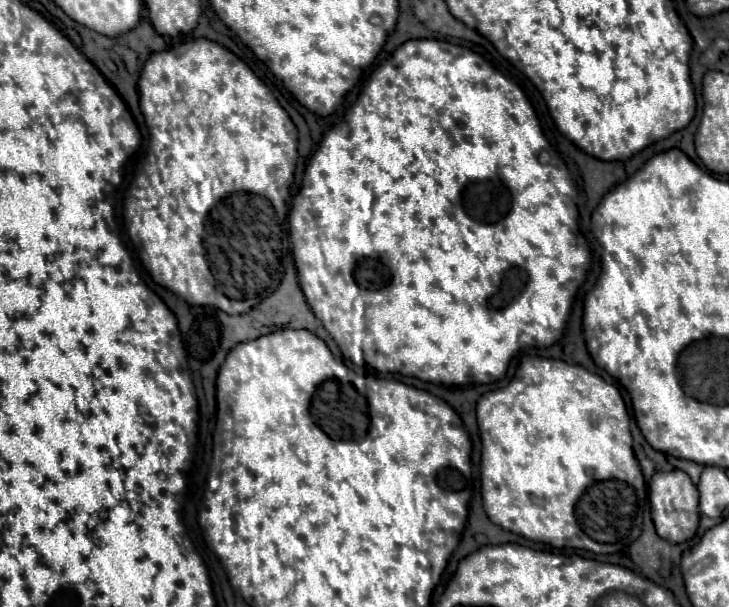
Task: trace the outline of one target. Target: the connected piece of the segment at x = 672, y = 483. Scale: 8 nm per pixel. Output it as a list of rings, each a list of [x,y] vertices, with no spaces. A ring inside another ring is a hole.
[[[680,469],[658,471],[650,481],[650,505],[652,505],[652,521],[662,539],[670,543],[684,543],[696,535],[700,521],[698,489],[684,471]]]

